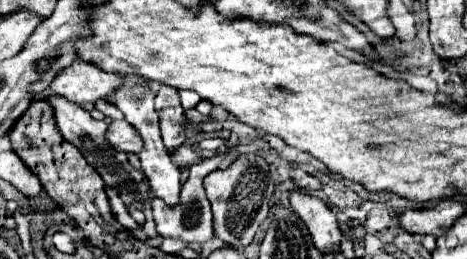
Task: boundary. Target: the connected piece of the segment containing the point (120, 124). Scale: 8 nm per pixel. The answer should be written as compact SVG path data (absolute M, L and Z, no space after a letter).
M113 121L107 131L107 141L125 153L139 153L143 149L143 139L135 127L127 121Z

